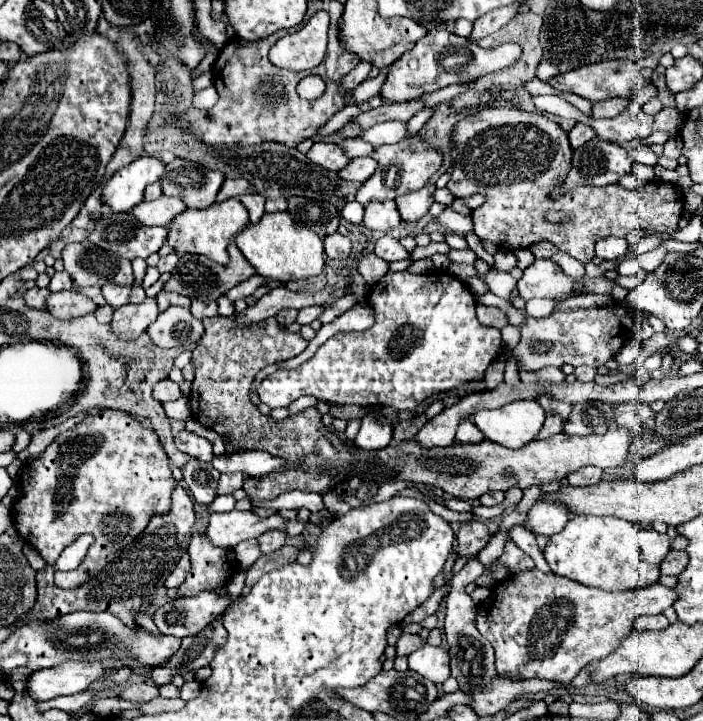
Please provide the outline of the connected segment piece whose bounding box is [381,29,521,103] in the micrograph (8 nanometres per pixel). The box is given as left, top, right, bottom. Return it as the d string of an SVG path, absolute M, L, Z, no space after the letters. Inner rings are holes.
M431 29L423 39L417 41L417 45L411 51L403 53L403 57L399 57L389 67L389 73L385 75L381 87L381 97L387 103L399 103L399 101L417 99L425 93L433 93L453 83L467 83L467 81L471 83L481 75L513 65L519 59L519 55L521 49L515 43L505 43L497 49L481 49L469 39L459 37L447 29Z

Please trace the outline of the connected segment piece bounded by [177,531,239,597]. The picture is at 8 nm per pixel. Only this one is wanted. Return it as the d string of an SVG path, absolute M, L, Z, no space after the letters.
M205 531L191 535L187 553L191 557L191 571L177 589L179 597L193 597L201 591L217 589L219 585L227 583L239 567L235 551L213 547Z

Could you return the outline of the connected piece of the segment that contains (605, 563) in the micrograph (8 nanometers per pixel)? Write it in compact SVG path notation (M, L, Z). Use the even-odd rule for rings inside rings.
M575 515L567 521L565 529L553 535L545 547L545 559L553 573L573 579L587 587L603 591L635 591L653 585L659 579L659 563L671 549L671 539L657 533L651 525L631 523L619 517L597 517L597 515Z

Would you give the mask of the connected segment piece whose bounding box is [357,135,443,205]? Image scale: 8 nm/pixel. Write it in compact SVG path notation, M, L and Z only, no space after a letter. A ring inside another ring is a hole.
M419 135L403 139L403 141L393 143L393 145L375 147L371 157L377 161L377 171L357 191L357 201L361 205L367 205L367 201L395 199L403 193L411 193L415 189L421 189L427 185L431 175L443 165L443 155L439 151L435 151L431 145L427 145L427 141L423 141ZM413 185L417 185L417 187L413 187Z

